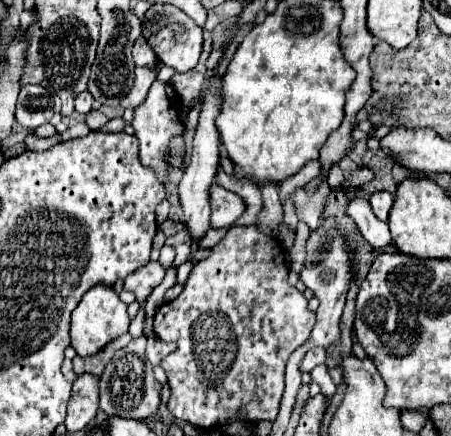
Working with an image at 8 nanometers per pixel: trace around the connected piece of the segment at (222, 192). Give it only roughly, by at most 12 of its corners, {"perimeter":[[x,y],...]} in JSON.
{"perimeter":[[210,185],[212,227],[230,227],[244,213],[244,201]]}

